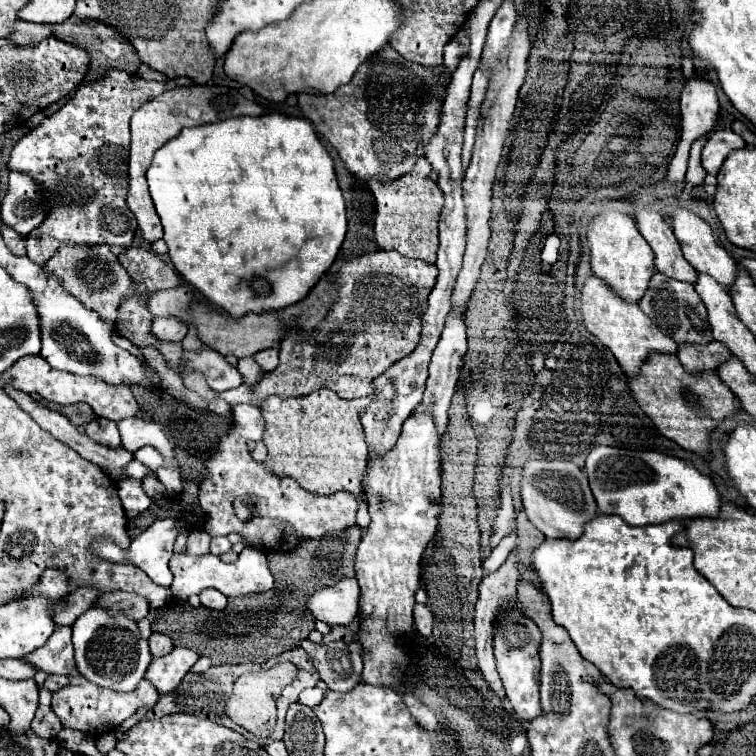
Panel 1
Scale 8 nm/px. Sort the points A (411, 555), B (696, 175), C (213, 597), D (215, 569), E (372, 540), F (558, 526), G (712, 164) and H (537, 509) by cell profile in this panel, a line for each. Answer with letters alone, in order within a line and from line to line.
A E
B
C
D
F H
G

